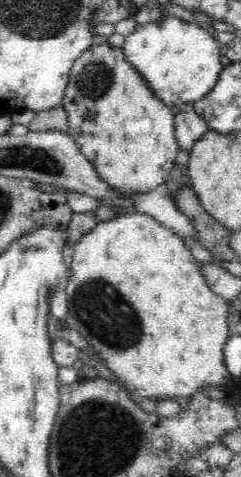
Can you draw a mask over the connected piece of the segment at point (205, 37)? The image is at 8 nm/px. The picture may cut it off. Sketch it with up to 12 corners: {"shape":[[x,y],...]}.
{"shape":[[177,17],[126,37],[127,62],[167,106],[208,95],[222,50]]}

